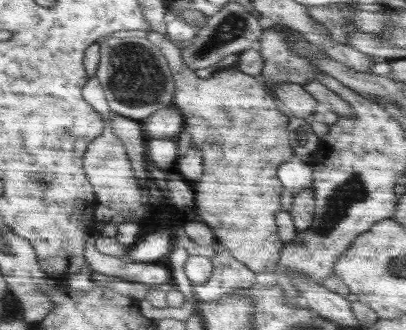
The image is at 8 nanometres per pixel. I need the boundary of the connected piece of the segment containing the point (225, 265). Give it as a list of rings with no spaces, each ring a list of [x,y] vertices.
[[[215,240],[213,248],[215,254],[210,258],[213,272],[204,283],[193,285],[197,300],[210,301],[233,291],[257,286],[256,273],[239,262],[222,242]]]

